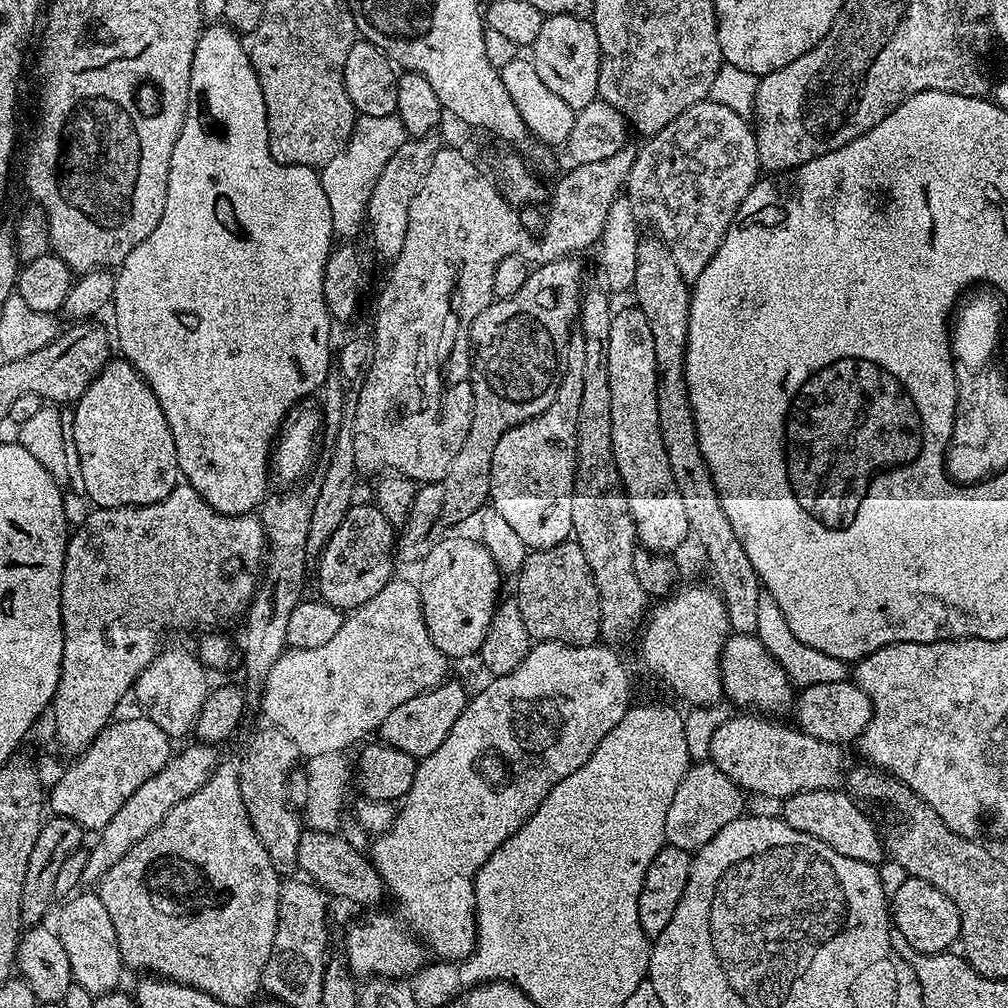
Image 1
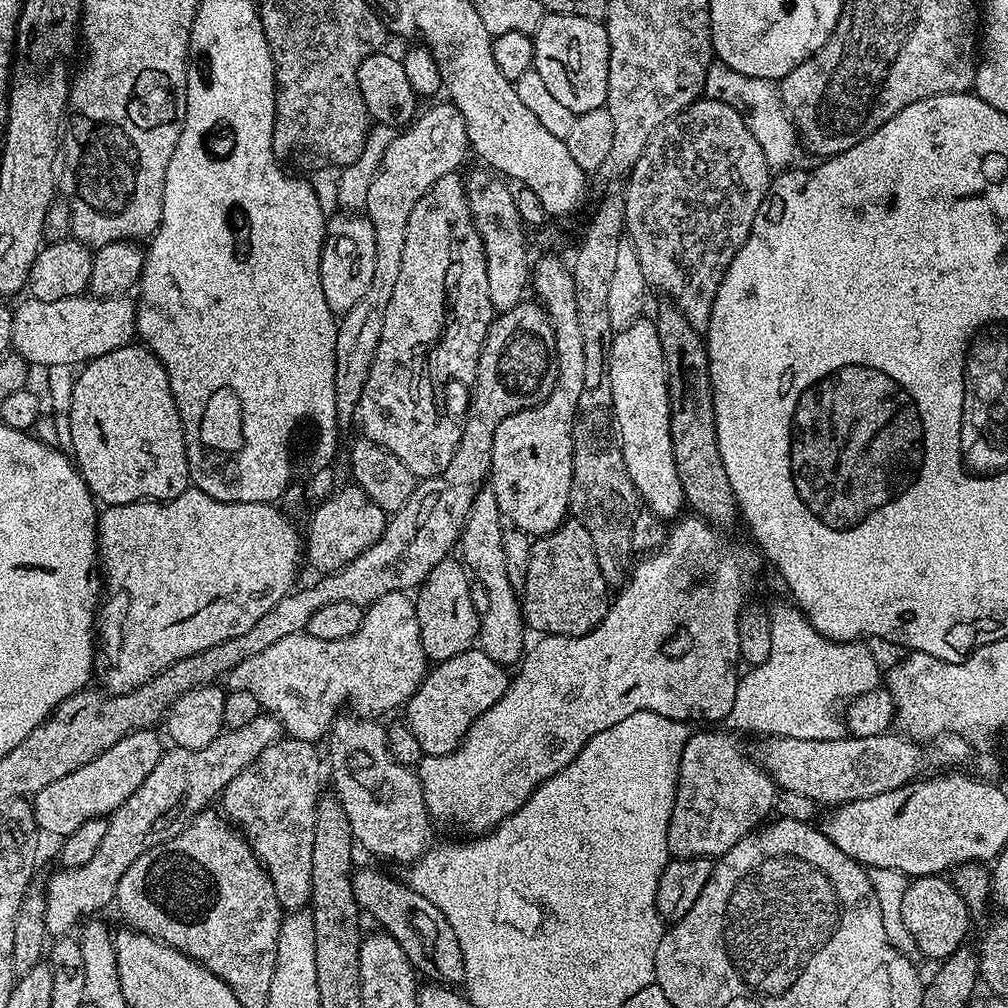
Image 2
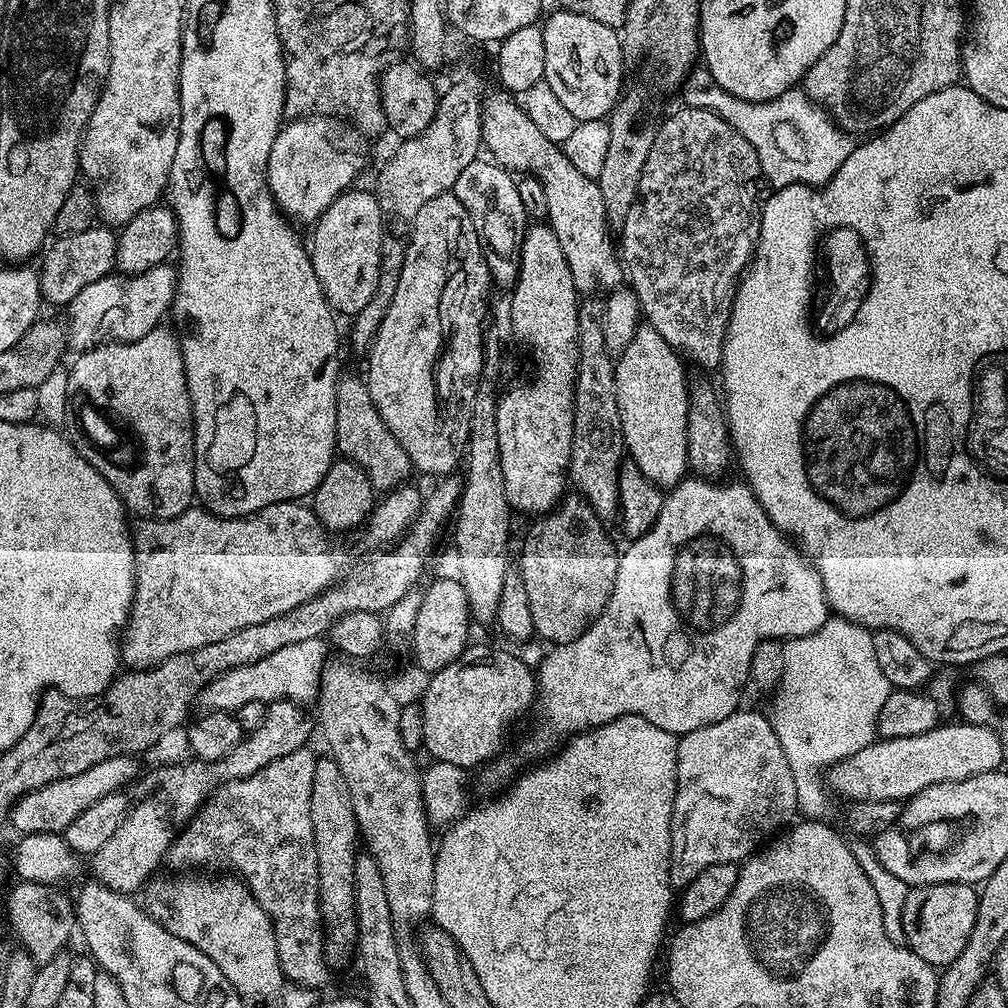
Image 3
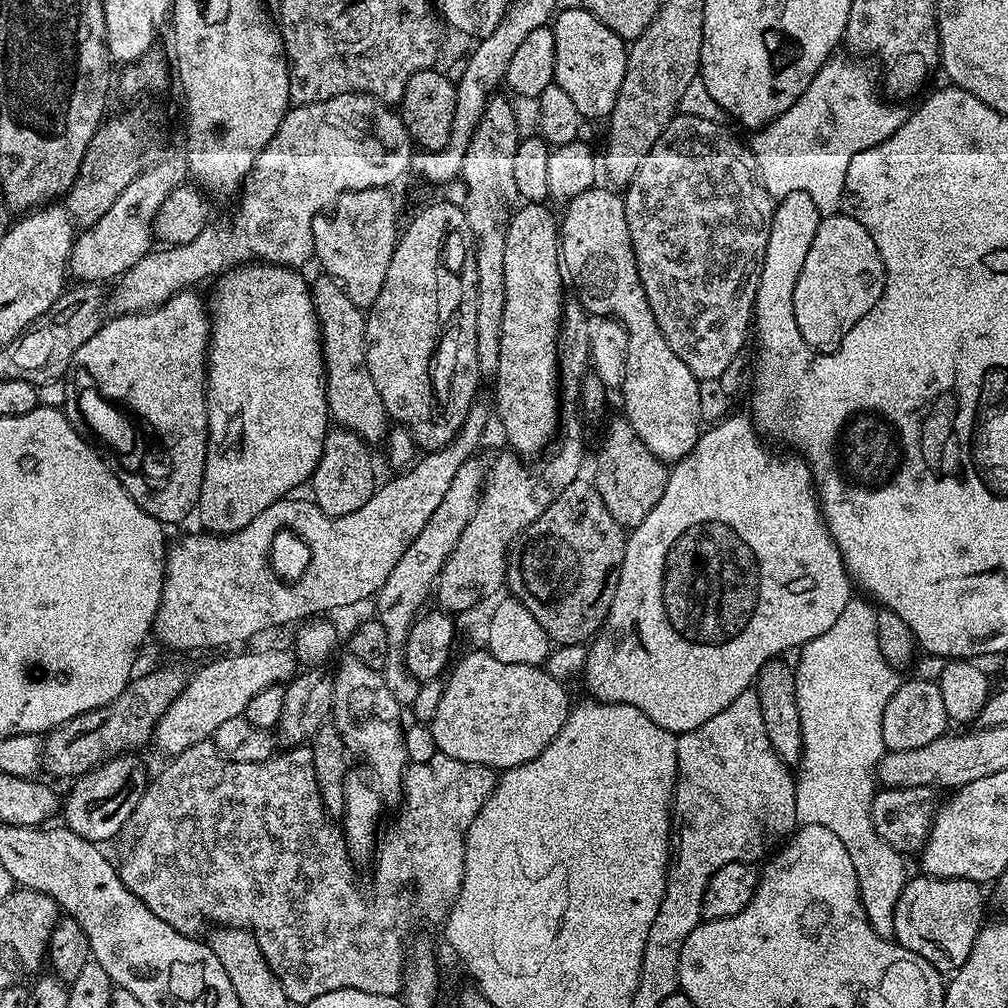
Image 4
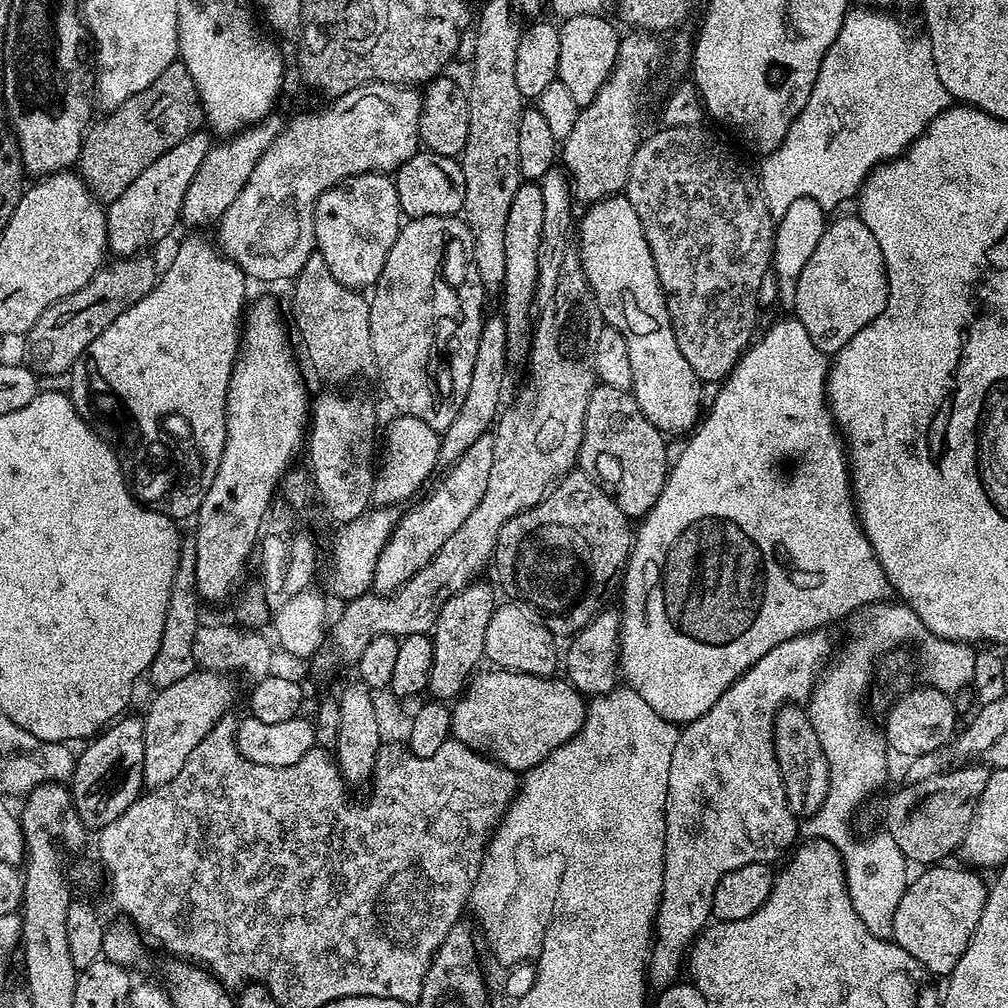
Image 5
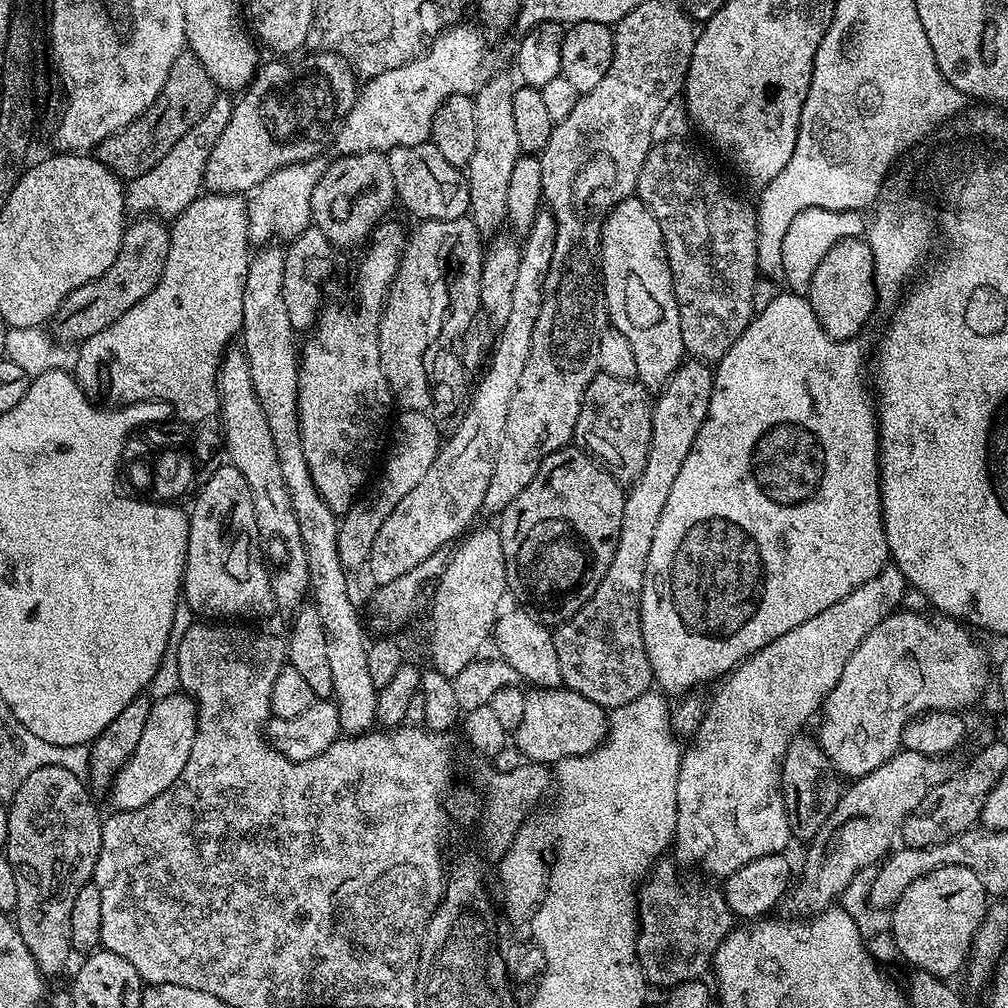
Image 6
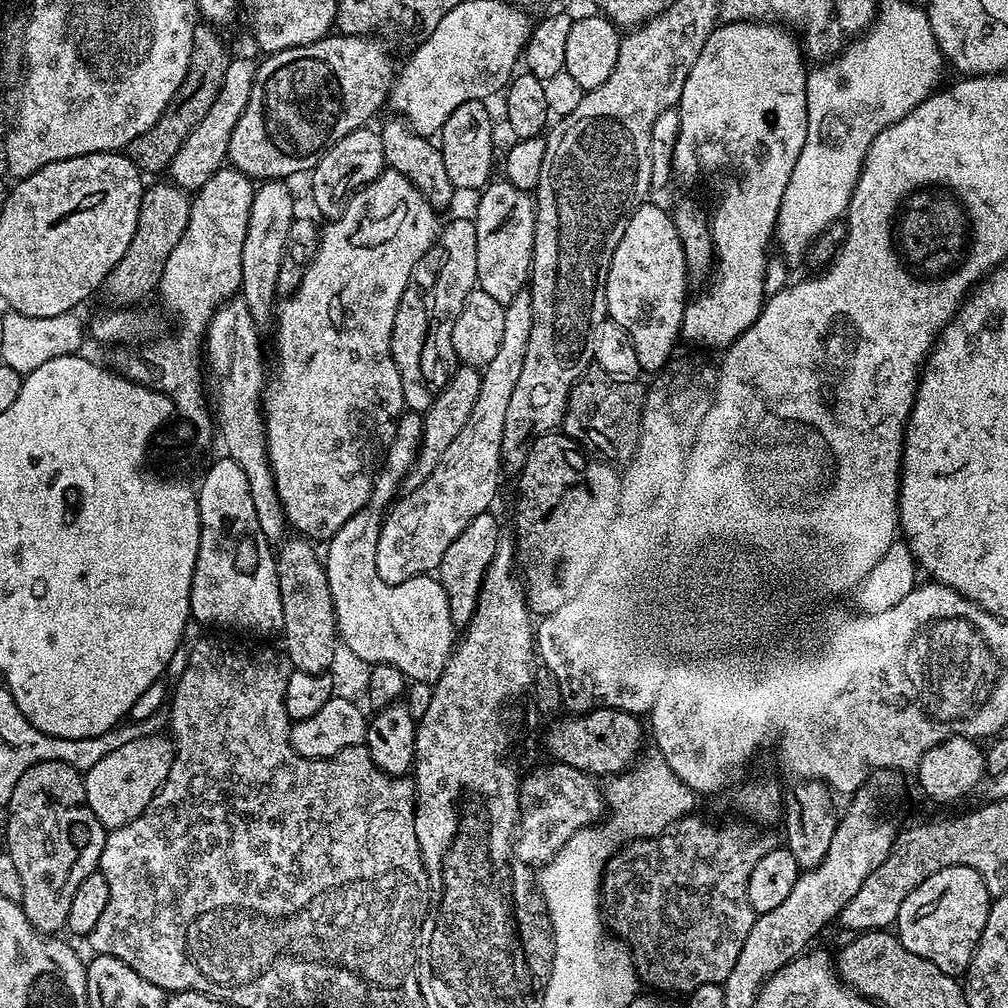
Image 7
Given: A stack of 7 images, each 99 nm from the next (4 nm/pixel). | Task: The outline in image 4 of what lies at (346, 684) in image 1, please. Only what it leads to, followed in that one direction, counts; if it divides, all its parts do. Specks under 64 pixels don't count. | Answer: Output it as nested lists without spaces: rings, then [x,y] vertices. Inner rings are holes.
[[[272,648],[269,652],[244,652],[241,656],[224,656],[221,660],[212,660],[205,668],[197,670],[193,676],[187,677],[182,694],[170,702],[166,714],[156,724],[154,733],[154,744],[157,744],[162,751],[168,752],[169,757],[177,756],[179,752],[185,752],[190,746],[201,744],[204,740],[215,737],[218,726],[235,716],[243,716],[250,698],[258,694],[266,686],[284,684],[293,679],[298,672],[298,661],[291,651],[283,652],[280,648]]]

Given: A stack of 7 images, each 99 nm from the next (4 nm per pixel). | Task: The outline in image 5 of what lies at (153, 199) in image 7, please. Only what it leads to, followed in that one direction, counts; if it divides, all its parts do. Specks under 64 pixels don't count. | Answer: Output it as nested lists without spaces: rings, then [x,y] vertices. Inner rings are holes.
[[[137,254],[127,258],[116,258],[107,266],[101,267],[94,278],[82,290],[74,290],[66,298],[51,304],[34,322],[34,326],[26,334],[26,340],[32,343],[38,359],[44,363],[44,372],[48,376],[60,376],[71,373],[78,357],[134,302],[138,302],[158,283],[158,267],[148,254]]]

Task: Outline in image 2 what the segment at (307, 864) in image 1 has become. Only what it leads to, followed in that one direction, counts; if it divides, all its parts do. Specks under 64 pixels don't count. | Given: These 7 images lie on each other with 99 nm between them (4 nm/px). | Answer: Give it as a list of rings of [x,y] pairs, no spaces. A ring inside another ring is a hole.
[[[364,868],[353,871],[352,889],[354,890],[354,898],[358,902],[358,906],[368,915],[373,916],[377,920],[379,927],[387,932],[389,936],[393,936],[398,942],[398,946],[402,946],[402,950],[406,954],[406,958],[410,958],[413,968],[421,977],[429,976],[429,981],[435,982],[440,986],[460,986],[464,982],[464,963],[462,962],[462,946],[458,946],[458,938],[454,934],[454,930],[450,926],[450,922],[446,922],[446,914],[442,914],[442,910],[438,910],[438,906],[434,906],[434,902],[430,902],[430,898],[422,898],[422,894],[418,894],[407,883],[399,884],[392,876],[383,876],[380,872],[375,872],[372,868]]]

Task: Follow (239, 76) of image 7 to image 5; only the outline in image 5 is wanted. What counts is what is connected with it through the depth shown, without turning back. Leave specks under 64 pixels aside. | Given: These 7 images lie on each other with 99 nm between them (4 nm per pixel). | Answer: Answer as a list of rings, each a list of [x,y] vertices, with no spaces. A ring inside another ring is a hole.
[[[204,130],[182,138],[182,142],[178,142],[178,146],[174,146],[174,150],[166,150],[166,154],[162,154],[162,158],[158,158],[158,162],[146,166],[146,170],[142,170],[142,174],[138,174],[138,178],[134,178],[134,182],[130,182],[130,186],[126,186],[126,190],[122,190],[122,194],[118,194],[118,198],[107,205],[108,252],[113,257],[127,258],[143,253],[151,244],[166,239],[171,234],[172,227],[181,223],[182,198],[186,198],[190,178],[194,178],[194,174],[198,174],[198,166],[202,166],[202,158],[206,158],[213,143],[213,137]]]

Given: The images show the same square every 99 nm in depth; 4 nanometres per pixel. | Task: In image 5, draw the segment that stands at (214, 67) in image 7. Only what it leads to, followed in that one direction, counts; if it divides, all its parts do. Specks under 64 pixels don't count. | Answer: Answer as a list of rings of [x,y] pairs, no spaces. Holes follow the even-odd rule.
[[[179,62],[166,66],[149,88],[126,98],[126,102],[98,120],[84,133],[78,175],[84,179],[88,191],[101,202],[116,200],[118,194],[122,194],[122,190],[126,190],[142,170],[146,170],[146,166],[158,162],[166,150],[174,150],[182,138],[201,131],[205,123],[198,86],[194,86],[190,70]]]

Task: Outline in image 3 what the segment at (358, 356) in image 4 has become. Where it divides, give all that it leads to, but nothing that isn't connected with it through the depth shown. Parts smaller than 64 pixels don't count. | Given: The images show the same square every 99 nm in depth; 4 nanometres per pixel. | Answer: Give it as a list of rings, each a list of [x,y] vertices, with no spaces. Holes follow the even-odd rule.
[[[341,375],[336,382],[336,451],[343,459],[354,462],[366,474],[377,493],[387,494],[401,487],[414,469],[402,442],[386,430],[386,424],[370,398],[370,390],[363,379]]]

